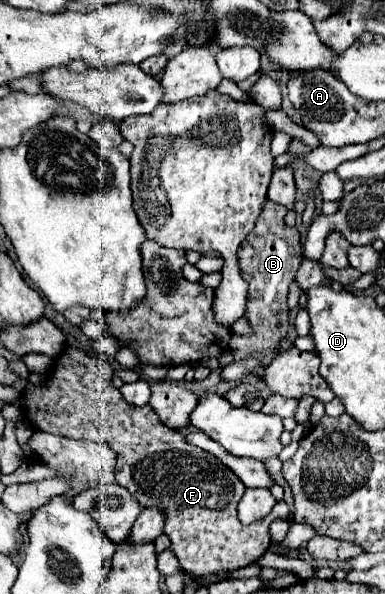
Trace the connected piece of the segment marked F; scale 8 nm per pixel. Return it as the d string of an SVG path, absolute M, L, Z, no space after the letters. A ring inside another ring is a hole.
M66 347L64 353L56 359L54 369L50 371L50 381L46 385L30 385L22 395L24 417L34 425L34 429L48 431L54 435L66 435L72 439L90 439L96 443L108 443L116 451L116 481L126 487L144 507L156 507L164 515L164 533L170 537L170 551L178 557L180 567L192 577L202 577L220 571L234 571L246 565L252 565L266 549L272 545L270 524L278 519L287 519L290 509L284 500L278 501L272 511L263 519L250 525L242 525L238 519L238 501L242 499L244 485L242 481L214 455L198 447L190 447L186 437L174 429L168 429L156 415L150 405L134 407L126 403L116 387L112 387L112 365L104 357L90 357L84 351Z

